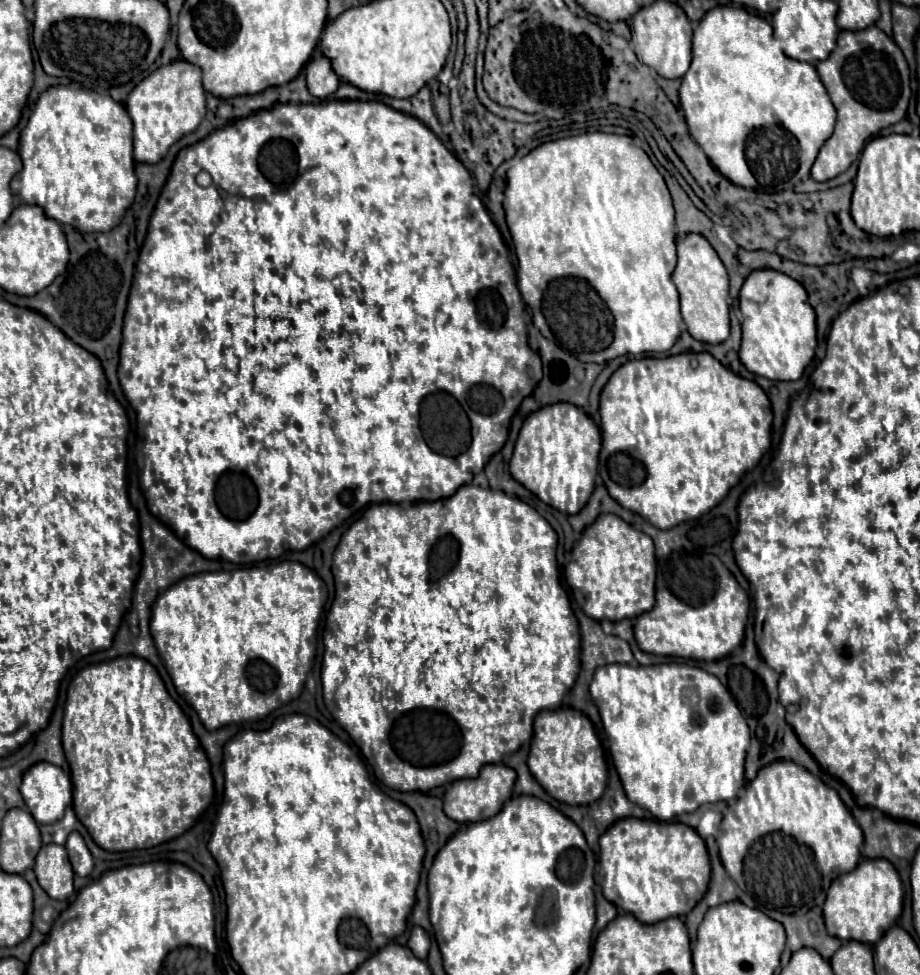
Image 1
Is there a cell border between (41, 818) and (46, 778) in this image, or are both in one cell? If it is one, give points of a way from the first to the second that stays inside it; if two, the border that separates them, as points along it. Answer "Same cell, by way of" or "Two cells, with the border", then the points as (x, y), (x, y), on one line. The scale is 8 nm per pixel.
Same cell, by way of (43, 804)

